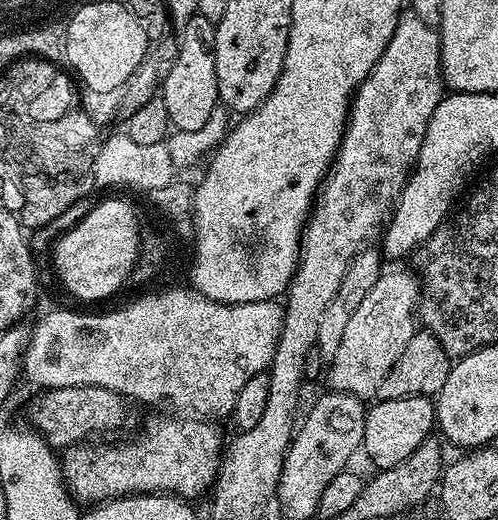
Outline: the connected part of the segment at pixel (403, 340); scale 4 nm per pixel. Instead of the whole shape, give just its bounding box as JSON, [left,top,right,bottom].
[329,270,420,400]

